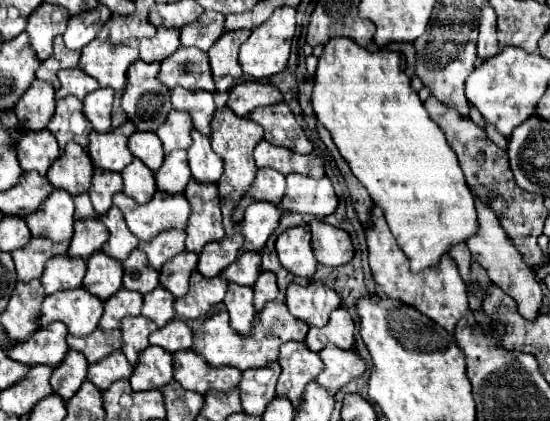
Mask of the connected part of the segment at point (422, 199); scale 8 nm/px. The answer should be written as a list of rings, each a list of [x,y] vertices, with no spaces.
[[[332,37],[318,59],[312,107],[318,121],[330,131],[332,141],[348,161],[356,179],[368,189],[374,205],[384,211],[392,235],[412,261],[412,269],[420,271],[436,265],[452,245],[476,233],[476,209],[456,153],[452,153],[442,129],[424,113],[424,105],[400,63],[400,53],[388,49],[372,53],[348,37]]]

